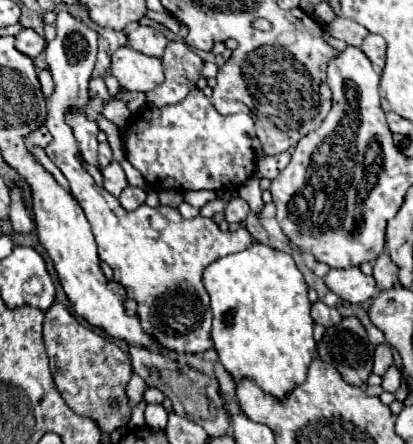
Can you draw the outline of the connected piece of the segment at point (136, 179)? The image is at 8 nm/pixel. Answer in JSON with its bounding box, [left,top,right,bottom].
[122,159,146,189]

